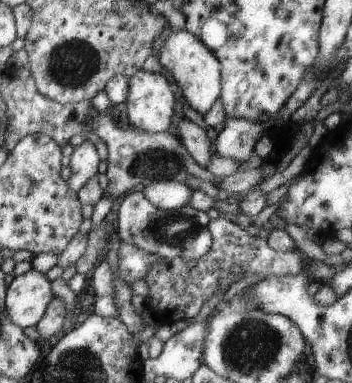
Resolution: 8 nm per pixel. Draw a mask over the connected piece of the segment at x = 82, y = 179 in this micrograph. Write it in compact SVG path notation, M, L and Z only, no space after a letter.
M90 139L84 140L83 144L73 150L69 164L71 176L66 182L68 182L70 190L78 194L82 190L82 186L98 173L100 158L94 142Z

